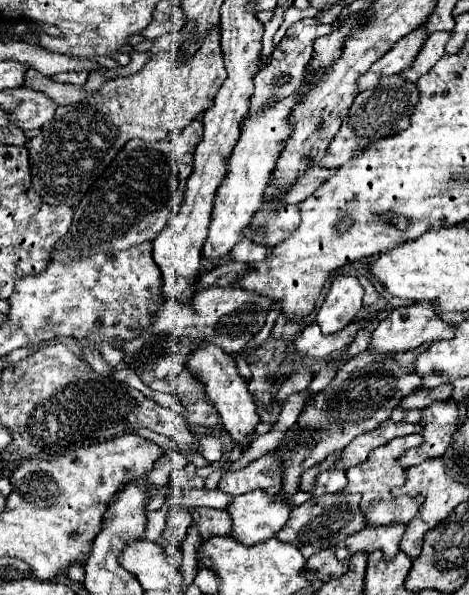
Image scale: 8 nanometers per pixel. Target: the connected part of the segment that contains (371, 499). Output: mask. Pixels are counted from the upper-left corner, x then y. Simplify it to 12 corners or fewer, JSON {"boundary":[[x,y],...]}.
{"boundary":[[395,437],[345,473],[369,527],[407,523],[423,499],[395,497],[397,455],[423,443]]}

